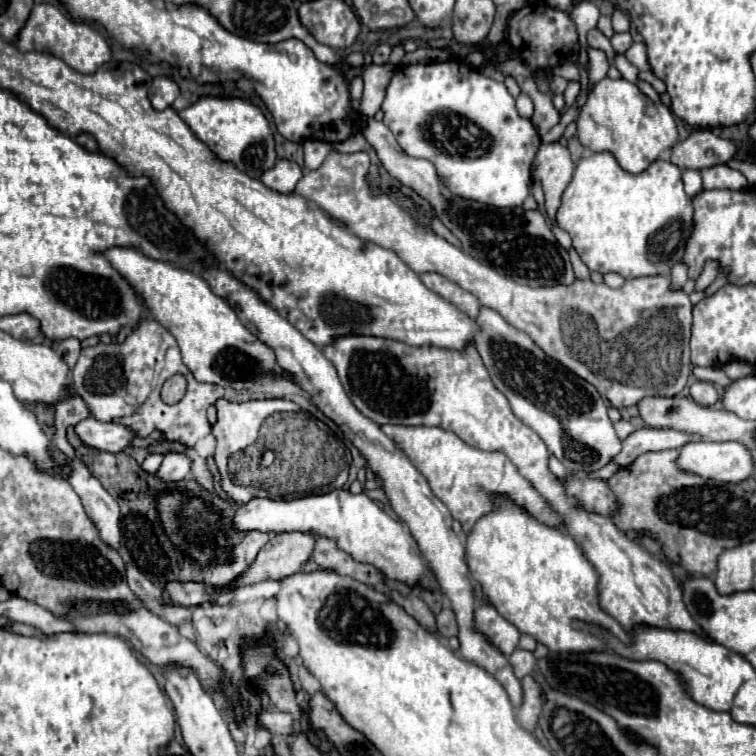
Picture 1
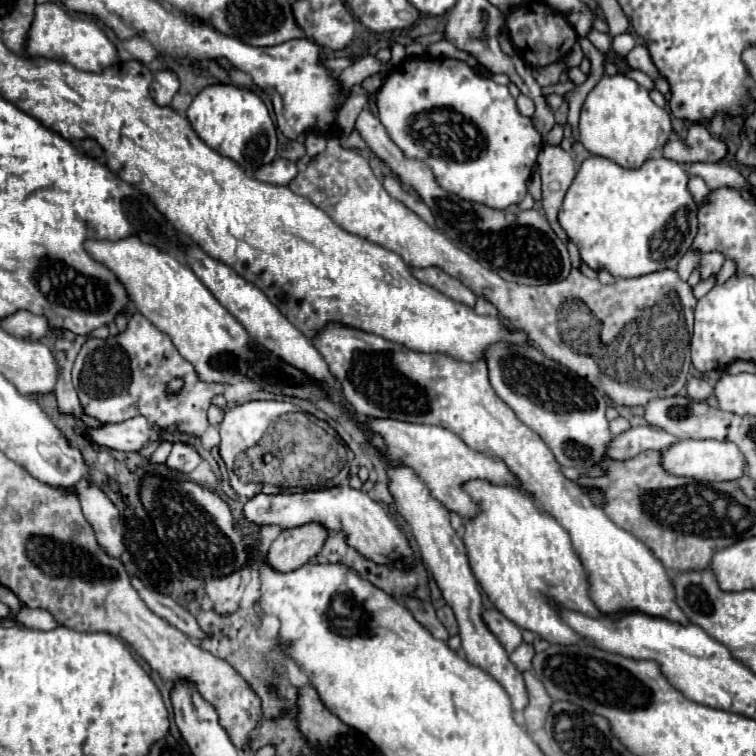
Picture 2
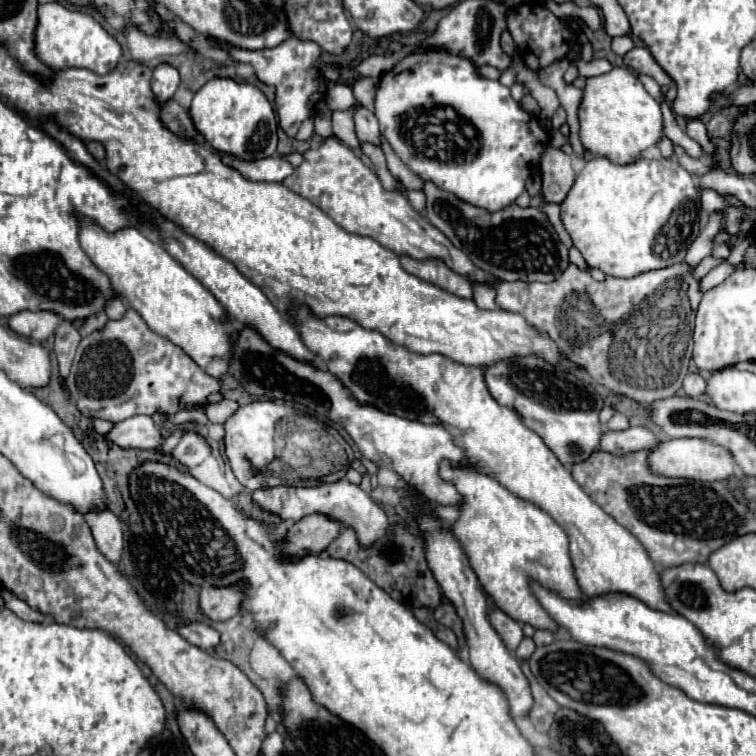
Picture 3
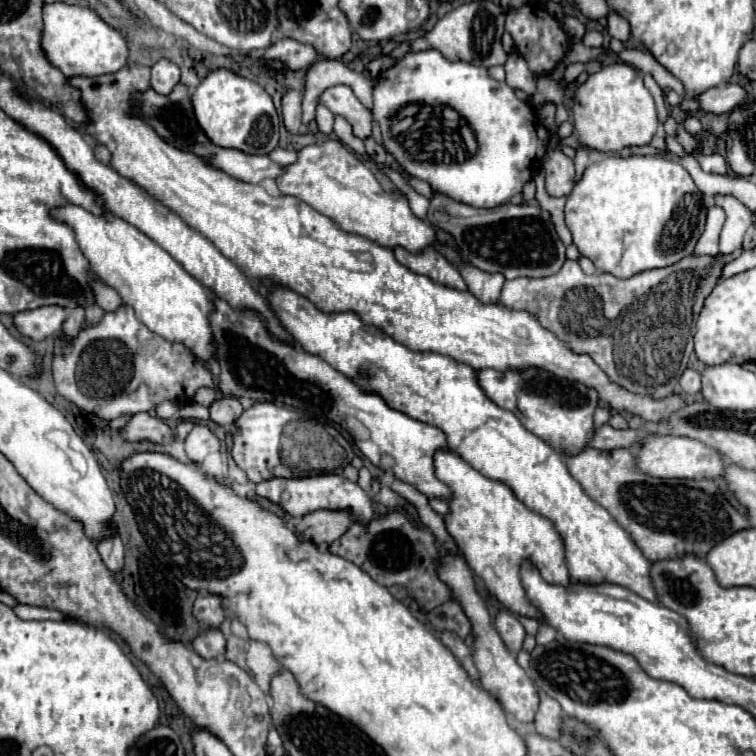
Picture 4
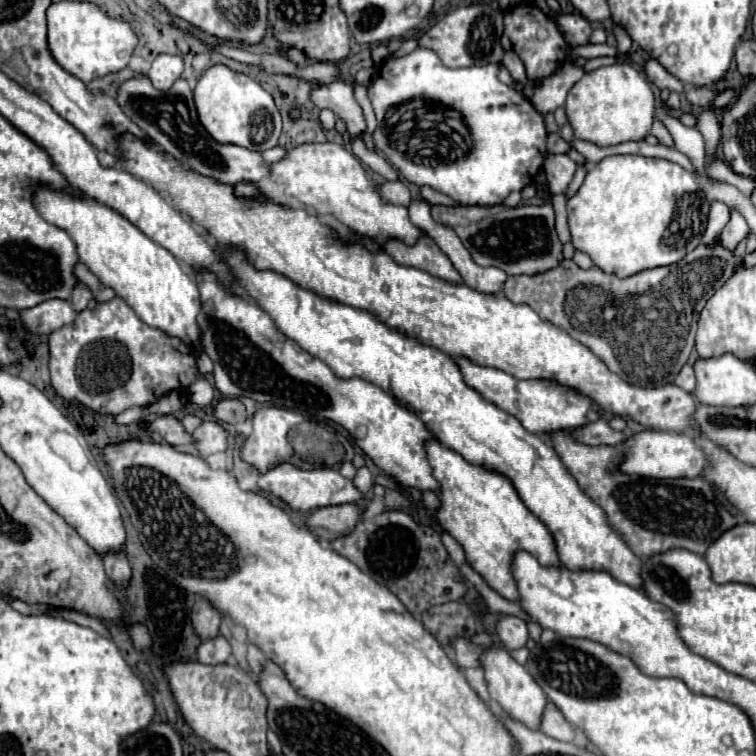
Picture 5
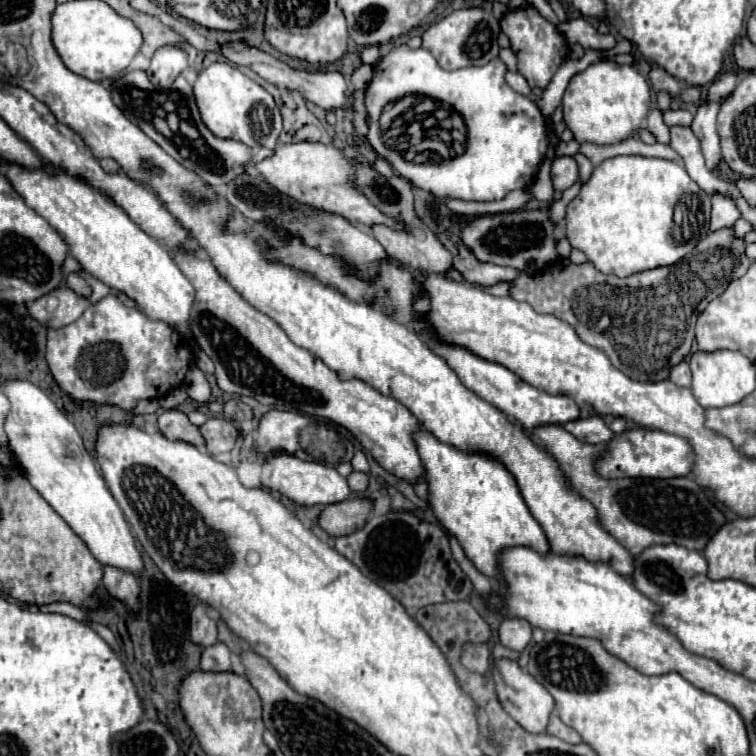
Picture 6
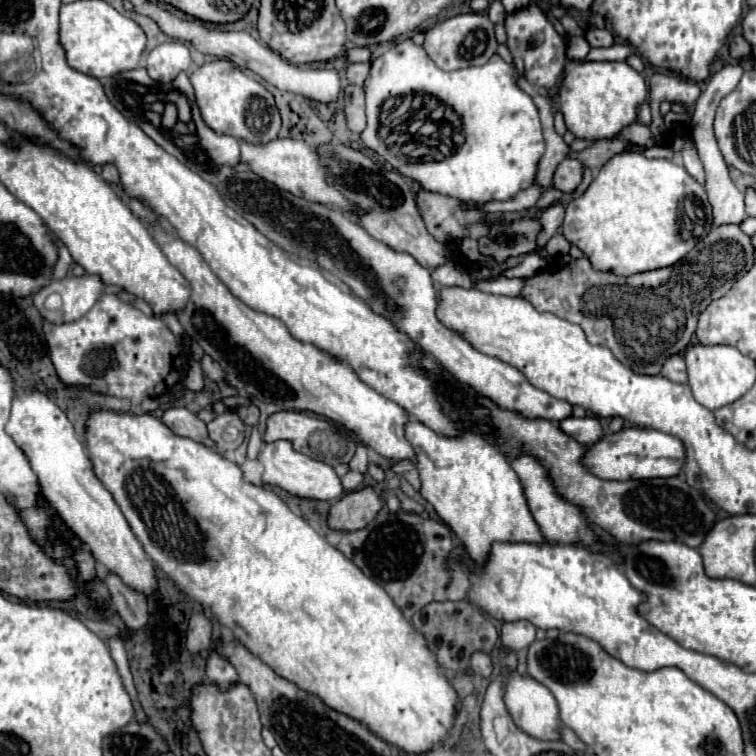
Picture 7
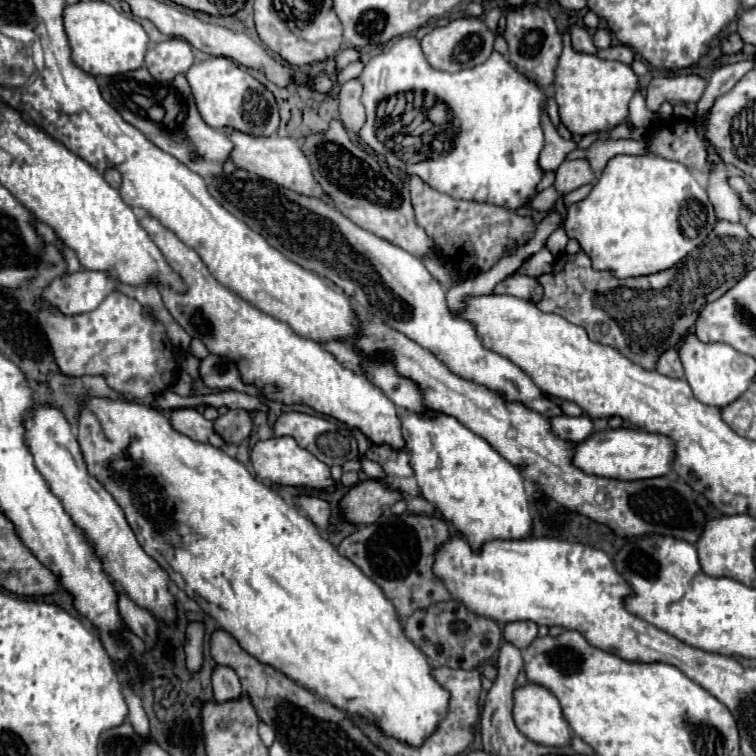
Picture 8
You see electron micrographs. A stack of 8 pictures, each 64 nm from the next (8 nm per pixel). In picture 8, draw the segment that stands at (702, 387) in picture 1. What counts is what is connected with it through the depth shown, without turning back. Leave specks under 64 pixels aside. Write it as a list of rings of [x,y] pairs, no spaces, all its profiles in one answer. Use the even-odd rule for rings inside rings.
[[[670,348],[670,350],[664,350],[656,362],[656,370],[664,376],[670,376],[670,378],[684,378],[684,370],[682,370],[682,362],[678,358],[678,352],[676,348]]]

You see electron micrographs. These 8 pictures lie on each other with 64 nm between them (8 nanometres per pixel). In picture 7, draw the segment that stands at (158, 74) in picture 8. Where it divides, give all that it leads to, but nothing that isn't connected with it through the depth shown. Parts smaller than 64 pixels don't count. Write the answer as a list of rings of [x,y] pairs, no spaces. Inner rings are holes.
[[[164,42],[148,52],[146,70],[156,82],[172,82],[180,72],[192,66],[190,50],[182,42]]]

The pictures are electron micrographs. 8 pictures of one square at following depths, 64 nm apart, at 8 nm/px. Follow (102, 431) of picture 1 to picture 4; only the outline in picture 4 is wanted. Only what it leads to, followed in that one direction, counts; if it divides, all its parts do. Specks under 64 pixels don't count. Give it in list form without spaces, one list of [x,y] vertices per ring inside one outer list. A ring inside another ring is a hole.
[[[138,412],[132,416],[128,426],[122,428],[122,438],[128,442],[150,440],[156,444],[172,444],[176,438],[176,430],[170,428],[164,420],[150,416],[148,412]]]

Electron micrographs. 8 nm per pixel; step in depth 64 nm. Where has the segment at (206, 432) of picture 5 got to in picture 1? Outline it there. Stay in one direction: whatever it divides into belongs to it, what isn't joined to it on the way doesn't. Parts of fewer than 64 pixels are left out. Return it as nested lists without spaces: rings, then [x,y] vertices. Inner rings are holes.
[[[168,452],[164,456],[164,462],[158,470],[158,478],[162,480],[182,480],[190,474],[190,468],[192,468],[192,460],[182,454],[182,452]]]

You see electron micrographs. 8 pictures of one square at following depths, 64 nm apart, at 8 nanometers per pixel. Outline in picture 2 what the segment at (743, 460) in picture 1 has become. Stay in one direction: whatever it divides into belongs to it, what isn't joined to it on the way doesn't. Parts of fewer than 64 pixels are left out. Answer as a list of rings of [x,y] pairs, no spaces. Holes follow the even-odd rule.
[[[678,440],[662,452],[662,464],[666,472],[672,472],[674,476],[688,476],[694,480],[704,482],[724,482],[724,480],[736,480],[744,474],[744,458],[738,452],[738,448],[730,442],[716,442],[716,440]]]

